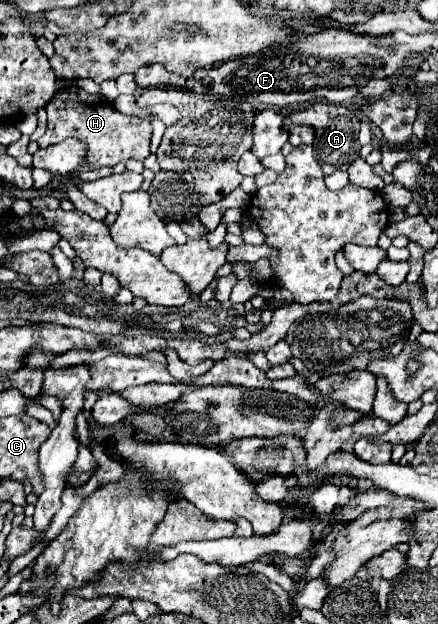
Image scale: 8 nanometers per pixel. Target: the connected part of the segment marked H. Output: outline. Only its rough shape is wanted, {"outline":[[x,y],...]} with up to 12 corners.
{"outline":[[65,86],[45,106],[47,148],[87,146],[91,170],[143,162],[147,120],[121,114],[103,94]]}

